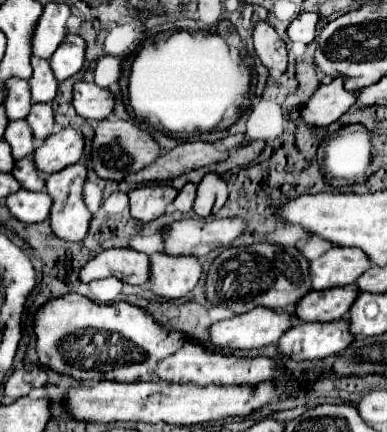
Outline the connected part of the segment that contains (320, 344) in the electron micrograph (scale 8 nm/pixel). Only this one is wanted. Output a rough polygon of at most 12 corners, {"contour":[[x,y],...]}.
{"contour":[[345,318],[295,324],[277,342],[279,354],[315,360],[343,352]]}

